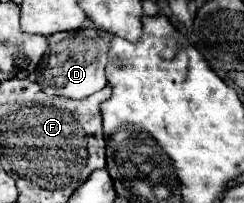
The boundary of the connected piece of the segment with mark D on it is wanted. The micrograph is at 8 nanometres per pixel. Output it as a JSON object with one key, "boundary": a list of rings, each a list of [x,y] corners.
{"boundary":[[[80,28],[74,32],[56,32],[48,36],[48,42],[48,50],[36,68],[36,82],[46,94],[64,98],[86,98],[108,84],[104,76],[104,68],[108,62],[108,42],[98,30]]]}

